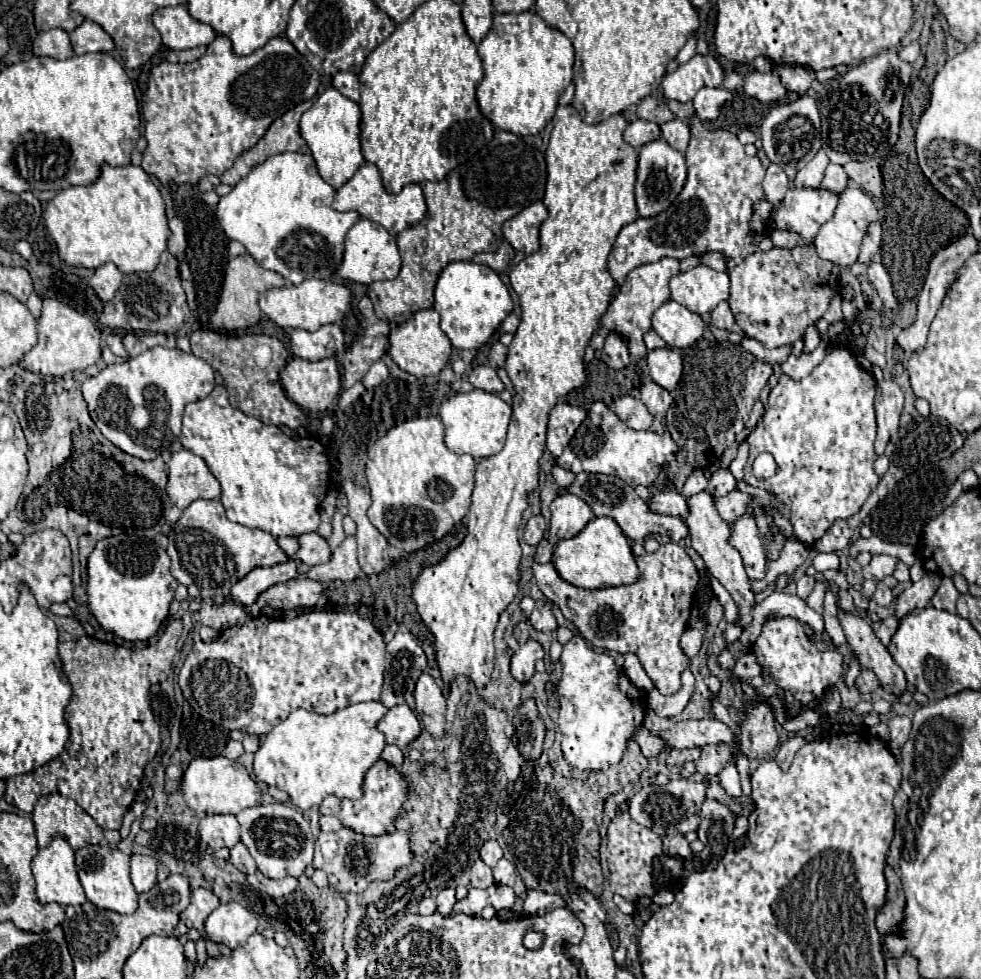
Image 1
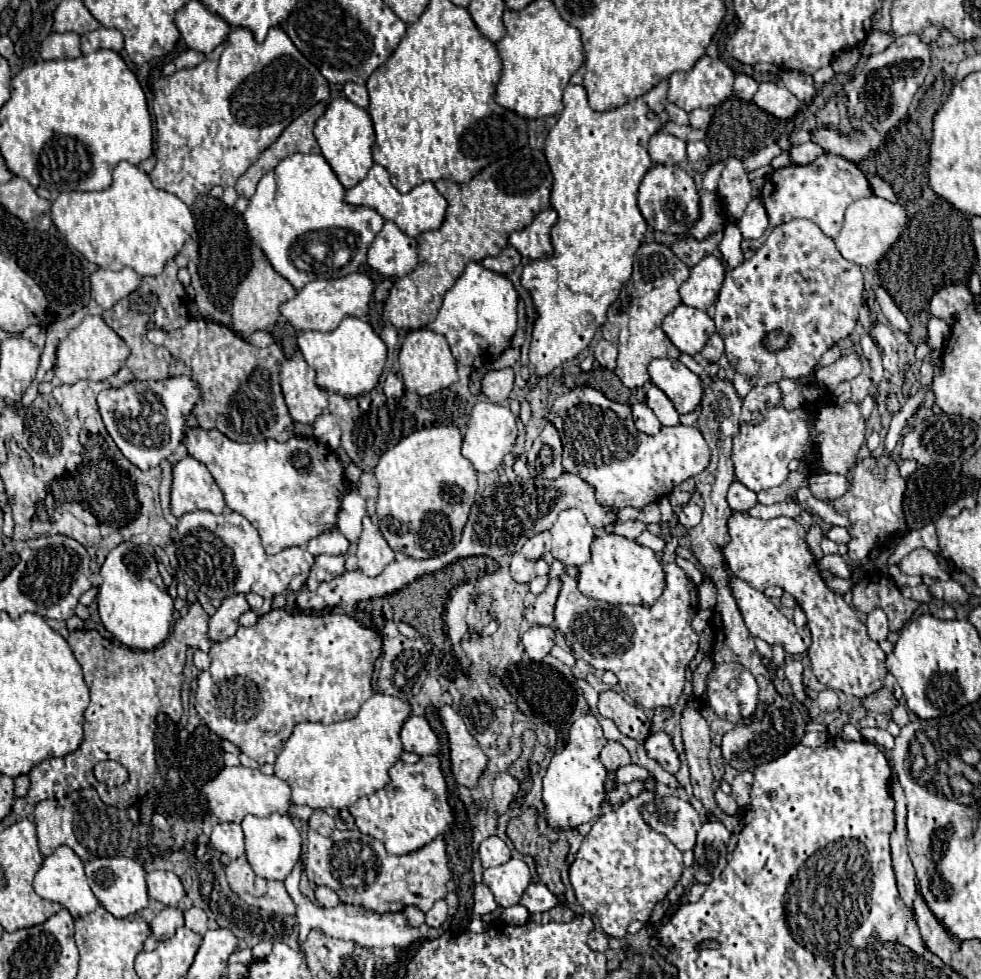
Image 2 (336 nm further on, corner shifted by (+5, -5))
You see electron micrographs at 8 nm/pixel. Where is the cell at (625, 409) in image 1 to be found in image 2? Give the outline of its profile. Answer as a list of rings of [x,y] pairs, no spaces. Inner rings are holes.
[[[636,403],[632,405],[632,417],[636,423],[636,429],[646,433],[646,435],[656,435],[660,431],[660,421],[656,419],[654,411],[646,403]]]

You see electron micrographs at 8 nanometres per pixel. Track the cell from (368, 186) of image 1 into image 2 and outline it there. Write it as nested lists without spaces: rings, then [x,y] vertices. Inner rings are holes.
[[[372,165],[366,179],[362,179],[358,185],[354,185],[352,189],[346,191],[344,201],[350,205],[370,207],[370,209],[378,211],[386,221],[396,223],[400,227],[400,231],[404,231],[408,237],[418,237],[424,231],[438,229],[444,221],[444,211],[446,211],[446,201],[444,201],[444,197],[440,197],[434,183],[426,181],[402,195],[392,187],[390,175],[382,165]]]

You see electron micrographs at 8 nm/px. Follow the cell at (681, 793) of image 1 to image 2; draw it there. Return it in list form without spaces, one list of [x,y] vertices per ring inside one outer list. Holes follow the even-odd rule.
[[[654,797],[654,801],[642,805],[640,809],[644,823],[656,833],[668,837],[680,851],[694,847],[696,833],[702,825],[698,811],[678,797]]]

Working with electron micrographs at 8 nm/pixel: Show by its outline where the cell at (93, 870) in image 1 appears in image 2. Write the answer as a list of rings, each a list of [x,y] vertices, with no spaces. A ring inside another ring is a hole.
[[[106,857],[106,859],[90,859],[86,861],[86,877],[92,893],[100,901],[100,905],[110,911],[114,917],[124,919],[130,915],[136,915],[148,905],[148,893],[146,893],[146,871],[144,867],[128,857]]]

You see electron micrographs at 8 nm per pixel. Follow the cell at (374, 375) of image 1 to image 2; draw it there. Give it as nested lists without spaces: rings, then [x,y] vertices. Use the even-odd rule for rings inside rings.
[[[390,373],[384,381],[384,395],[386,397],[400,397],[404,393],[404,385],[402,385],[402,379],[396,377],[394,373]]]

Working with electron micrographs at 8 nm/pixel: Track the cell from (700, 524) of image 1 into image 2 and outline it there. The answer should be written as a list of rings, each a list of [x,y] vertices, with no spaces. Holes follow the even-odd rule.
[[[732,577],[730,583],[728,583],[728,587],[732,589],[732,595],[734,595],[736,603],[738,603],[738,609],[740,609],[740,613],[742,613],[742,617],[744,617],[744,623],[746,623],[748,631],[750,631],[754,637],[760,637],[760,639],[764,639],[764,641],[770,643],[770,645],[772,645],[772,643],[780,643],[780,645],[784,647],[784,651],[790,653],[790,655],[804,653],[804,651],[808,649],[810,637],[806,637],[792,621],[788,621],[788,619],[778,611],[778,607],[774,607],[774,603],[772,603],[768,597],[764,597],[762,591],[754,589],[750,583],[746,583],[746,581],[738,579],[738,577]]]

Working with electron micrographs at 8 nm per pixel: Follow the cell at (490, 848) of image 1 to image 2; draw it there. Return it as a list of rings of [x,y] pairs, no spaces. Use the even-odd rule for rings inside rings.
[[[488,837],[480,843],[478,855],[480,855],[482,867],[496,867],[510,859],[510,849],[500,837]]]

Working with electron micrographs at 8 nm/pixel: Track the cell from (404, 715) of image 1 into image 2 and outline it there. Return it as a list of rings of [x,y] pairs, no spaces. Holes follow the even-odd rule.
[[[410,715],[400,731],[400,739],[402,739],[404,751],[416,753],[416,755],[438,753],[438,737],[434,735],[434,731],[430,729],[424,717]]]

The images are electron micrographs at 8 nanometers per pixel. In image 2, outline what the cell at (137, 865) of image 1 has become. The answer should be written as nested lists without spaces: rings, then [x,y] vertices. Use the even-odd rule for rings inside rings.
[[[150,871],[146,875],[148,895],[164,905],[176,907],[184,897],[184,887],[172,871]]]

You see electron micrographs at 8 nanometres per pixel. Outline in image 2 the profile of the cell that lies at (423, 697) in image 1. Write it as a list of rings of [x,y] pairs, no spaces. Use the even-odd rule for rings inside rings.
[[[442,705],[438,709],[438,715],[448,733],[450,763],[452,763],[452,773],[456,777],[456,783],[464,787],[476,785],[482,771],[486,769],[488,759],[480,751],[476,739],[468,733],[460,715],[450,705]]]

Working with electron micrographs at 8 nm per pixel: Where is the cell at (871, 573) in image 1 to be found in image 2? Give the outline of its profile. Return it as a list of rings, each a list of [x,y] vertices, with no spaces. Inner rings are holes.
[[[916,549],[916,551],[908,553],[906,557],[902,557],[898,561],[898,569],[904,575],[930,575],[930,577],[936,577],[938,567],[940,565],[938,565],[934,553],[928,551],[928,549]]]

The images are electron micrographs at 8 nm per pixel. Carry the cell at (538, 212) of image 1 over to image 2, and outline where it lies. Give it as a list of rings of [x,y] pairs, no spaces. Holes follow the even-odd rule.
[[[546,209],[534,217],[534,221],[510,235],[510,245],[528,259],[540,259],[540,257],[550,257],[552,255],[552,245],[550,245],[550,227],[556,223],[556,211]]]

